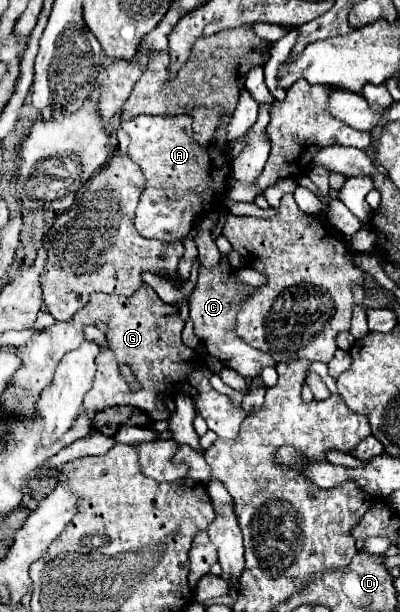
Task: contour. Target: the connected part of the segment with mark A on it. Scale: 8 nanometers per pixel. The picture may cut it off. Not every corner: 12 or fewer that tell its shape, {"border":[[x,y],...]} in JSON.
{"border":[[191,115],[121,127],[145,175],[135,227],[183,241],[227,191],[227,145]]}

